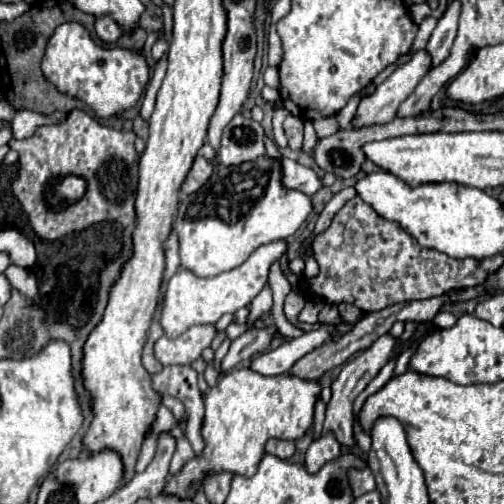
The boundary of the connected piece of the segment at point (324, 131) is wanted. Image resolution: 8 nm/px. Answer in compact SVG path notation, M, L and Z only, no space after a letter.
M329 116L329 118L319 118L319 120L315 120L313 124L315 124L315 130L317 130L317 136L319 136L319 138L331 136L331 134L335 134L337 128L339 128L339 124L337 124L337 120L335 120L333 116Z

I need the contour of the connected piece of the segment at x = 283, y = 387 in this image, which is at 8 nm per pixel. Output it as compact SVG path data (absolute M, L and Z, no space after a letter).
M239 368L225 374L217 386L209 388L205 396L205 420L203 420L203 438L205 452L185 464L185 468L169 476L165 494L191 496L191 482L203 484L207 472L233 472L251 477L259 460L265 454L263 444L269 438L297 440L313 424L315 404L321 398L321 380L303 380L293 374L263 376L251 368Z

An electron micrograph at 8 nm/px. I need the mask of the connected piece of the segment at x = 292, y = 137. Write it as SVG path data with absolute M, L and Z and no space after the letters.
M289 114L285 118L283 128L285 128L285 136L289 140L289 148L291 150L301 150L301 146L303 146L303 120Z

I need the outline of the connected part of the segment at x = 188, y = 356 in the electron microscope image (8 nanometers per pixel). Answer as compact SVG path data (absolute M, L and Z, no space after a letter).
M201 324L201 326L189 328L187 332L183 332L177 338L161 336L155 342L155 358L163 366L191 364L201 356L201 352L205 348L211 346L217 332L219 330L215 328L215 324Z

